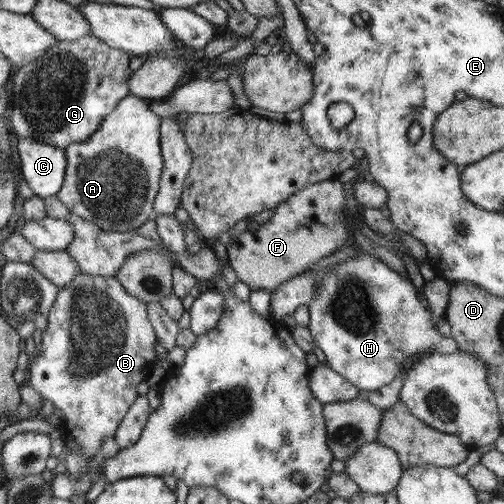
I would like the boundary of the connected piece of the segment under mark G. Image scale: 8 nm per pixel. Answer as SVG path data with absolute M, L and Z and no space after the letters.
M90 34L79 38L78 40L58 40L56 46L48 48L44 52L44 56L40 56L39 60L32 63L22 65L16 68L15 72L11 74L12 78L12 98L8 100L8 110L6 110L5 118L8 120L9 128L12 131L13 136L20 139L36 139L49 145L54 145L60 148L66 148L68 144L80 143L81 141L88 140L90 136L100 128L102 120L108 113L116 110L116 105L125 96L130 94L130 76L132 76L132 69L130 69L130 58L132 55L129 52L124 52L122 49L112 48L110 45L104 43L103 40L96 38L96 36Z

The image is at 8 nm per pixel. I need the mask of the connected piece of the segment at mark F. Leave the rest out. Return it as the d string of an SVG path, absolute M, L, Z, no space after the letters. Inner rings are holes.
M330 178L291 194L288 199L280 203L273 211L271 218L265 224L259 225L256 231L246 231L235 237L231 237L226 243L227 258L238 279L248 285L250 289L265 289L276 291L284 282L302 275L306 269L312 269L312 265L322 258L330 256L339 246L342 246L348 238L346 227L346 190L344 183L339 178Z

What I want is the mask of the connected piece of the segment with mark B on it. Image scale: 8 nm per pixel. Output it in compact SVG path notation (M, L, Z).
M78 274L70 285L66 287L59 288L59 296L56 298L52 309L48 312L47 316L48 320L48 328L44 330L42 334L42 354L38 354L32 364L28 365L28 371L26 384L32 386L36 391L39 392L41 396L43 396L44 400L48 400L54 404L54 407L60 412L62 412L62 430L63 436L67 437L68 440L72 440L72 444L76 446L76 450L80 451L68 451L68 453L63 453L60 459L65 463L66 471L61 474L54 474L52 479L53 485L53 496L56 498L69 499L74 494L85 494L88 493L88 490L93 490L92 487L92 474L90 474L90 467L93 456L96 456L100 450L102 450L102 442L106 440L106 438L114 438L116 434L116 430L130 406L134 403L134 400L137 400L137 396L139 395L136 391L138 388L138 384L140 382L144 382L150 376L150 372L154 368L156 361L156 346L157 336L155 335L154 328L151 326L151 322L149 321L146 303L134 296L125 292L124 286L120 283L118 278L108 277L104 278L104 276L95 276L95 275L86 275L86 274Z

